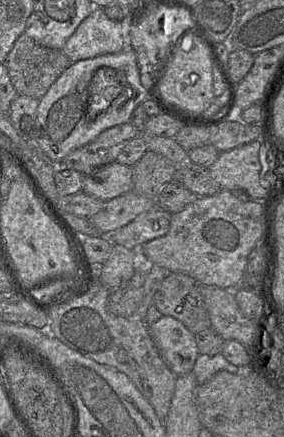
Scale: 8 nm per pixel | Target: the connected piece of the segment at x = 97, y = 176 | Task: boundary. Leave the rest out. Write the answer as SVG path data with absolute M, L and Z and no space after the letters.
M113 162L84 175L82 191L105 202L133 189L133 169Z

